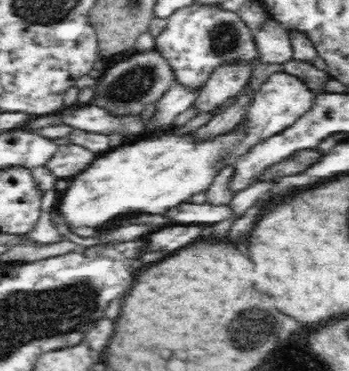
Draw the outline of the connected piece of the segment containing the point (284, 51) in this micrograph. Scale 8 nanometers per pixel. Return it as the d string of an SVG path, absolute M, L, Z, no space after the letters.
M272 19L265 21L261 29L256 31L255 39L263 53L263 62L285 64L294 60L295 51L290 33Z

